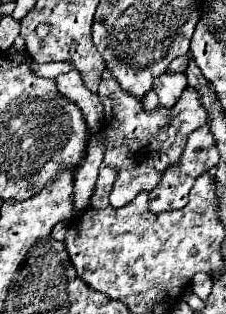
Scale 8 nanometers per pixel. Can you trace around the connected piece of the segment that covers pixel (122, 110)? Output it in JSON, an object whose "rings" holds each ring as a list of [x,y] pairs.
{"rings":[[[114,79],[100,83],[98,97],[100,97],[100,103],[104,105],[104,119],[102,119],[100,133],[98,133],[104,139],[104,145],[106,145],[102,163],[116,171],[116,181],[114,181],[114,187],[112,187],[112,193],[110,193],[110,205],[112,207],[124,207],[140,191],[152,191],[156,187],[156,183],[160,181],[160,177],[164,175],[164,171],[170,165],[180,163],[180,157],[182,157],[184,147],[186,147],[186,139],[188,139],[190,133],[194,133],[196,129],[200,129],[206,123],[206,111],[202,107],[200,99],[198,99],[196,89],[192,89],[192,87],[184,89],[184,93],[180,95],[180,99],[176,101],[174,107],[170,107],[170,109],[156,107],[150,113],[144,109],[144,105],[138,97],[128,95],[124,89],[118,87],[118,83],[114,83]]]}

